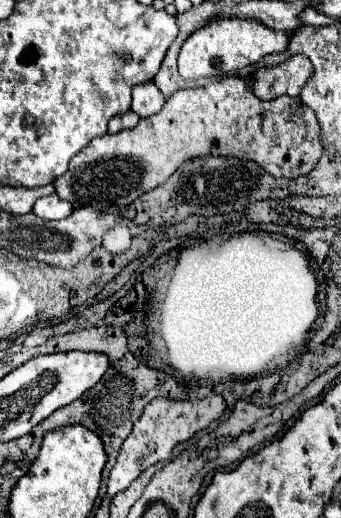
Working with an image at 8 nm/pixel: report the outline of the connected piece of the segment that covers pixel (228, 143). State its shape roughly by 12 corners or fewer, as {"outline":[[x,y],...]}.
{"outline":[[250,78],[180,90],[88,144],[56,194],[128,206],[184,162],[312,172],[322,130]]}

